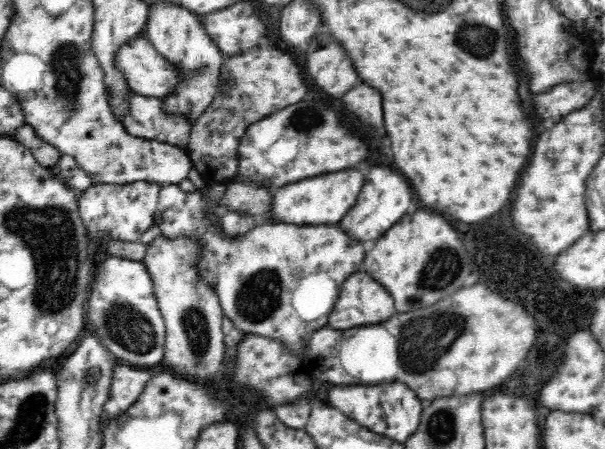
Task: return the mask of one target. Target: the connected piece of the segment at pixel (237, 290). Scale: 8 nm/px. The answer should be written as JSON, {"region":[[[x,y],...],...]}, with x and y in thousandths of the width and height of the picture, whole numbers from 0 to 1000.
{"region":[[[274,410],[264,412],[261,443],[255,499],[266,510],[269,523],[319,523],[337,541],[337,575],[332,575],[331,597],[337,617],[357,637],[370,704],[382,708],[398,739],[412,737],[448,753],[464,753],[478,777],[498,780],[498,768],[502,768],[499,755],[524,726],[542,717],[564,635],[583,606],[593,601],[603,579],[603,548],[583,526],[577,526],[560,499],[491,503],[491,497],[441,494],[425,499],[405,526],[380,535],[367,512],[352,510],[337,486],[337,441],[331,428],[307,430],[294,410]]]}

